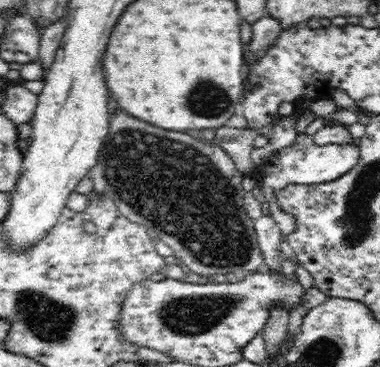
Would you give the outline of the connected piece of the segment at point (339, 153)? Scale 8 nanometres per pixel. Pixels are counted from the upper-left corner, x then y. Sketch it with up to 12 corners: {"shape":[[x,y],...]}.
{"shape":[[298,135],[256,165],[257,194],[282,234],[292,215],[275,193],[292,184],[333,182],[358,164],[360,152],[318,145]]}

